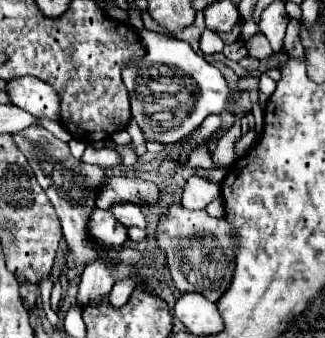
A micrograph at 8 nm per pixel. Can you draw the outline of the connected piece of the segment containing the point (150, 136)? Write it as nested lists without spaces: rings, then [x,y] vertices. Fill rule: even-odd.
[[[139,31],[145,55],[135,65],[123,67],[123,83],[131,97],[131,115],[147,141],[173,145],[195,131],[211,113],[221,113],[229,103],[229,87],[215,65],[197,55],[189,43],[153,33]]]

